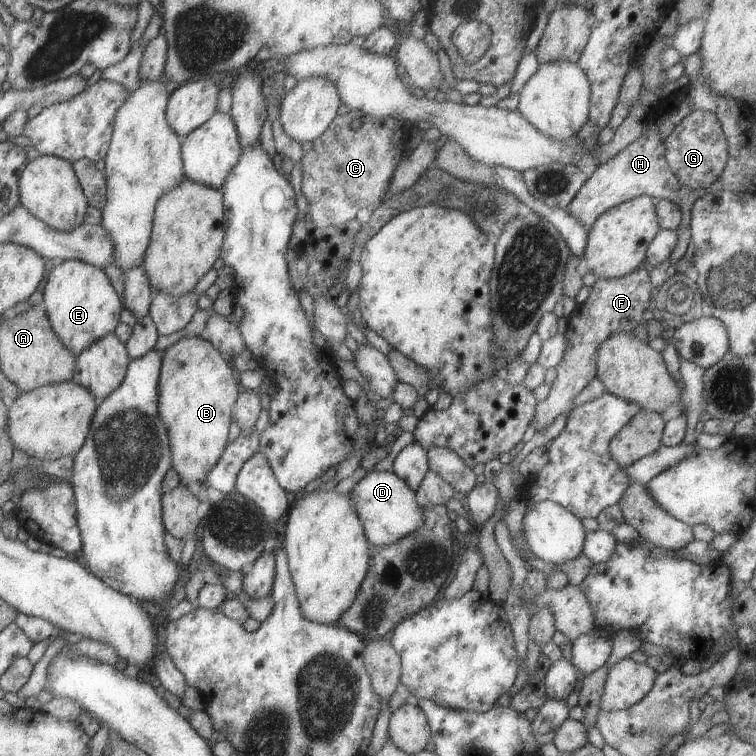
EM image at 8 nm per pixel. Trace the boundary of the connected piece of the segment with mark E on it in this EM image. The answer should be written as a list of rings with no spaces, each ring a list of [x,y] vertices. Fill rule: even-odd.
[[[65,259],[62,264],[49,267],[43,280],[42,303],[45,315],[59,341],[76,358],[96,339],[110,334],[120,322],[121,300],[114,292],[103,269],[85,262]]]

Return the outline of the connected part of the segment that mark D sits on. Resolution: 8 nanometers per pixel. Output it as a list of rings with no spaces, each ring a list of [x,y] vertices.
[[[367,472],[347,494],[361,522],[369,546],[390,546],[401,538],[415,533],[424,522],[422,508],[415,502],[415,492],[393,472]]]

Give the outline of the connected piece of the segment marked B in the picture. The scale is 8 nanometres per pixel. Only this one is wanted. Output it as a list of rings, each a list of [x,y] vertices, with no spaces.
[[[204,337],[181,338],[173,346],[162,351],[160,374],[157,384],[158,416],[167,430],[169,438],[172,470],[180,480],[204,484],[205,474],[217,463],[224,447],[228,444],[227,435],[235,400],[238,396],[234,368],[225,362],[221,355]]]

